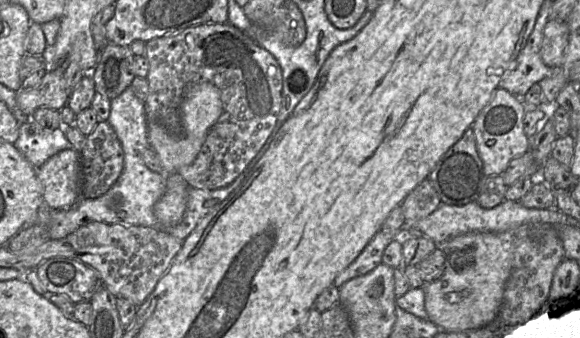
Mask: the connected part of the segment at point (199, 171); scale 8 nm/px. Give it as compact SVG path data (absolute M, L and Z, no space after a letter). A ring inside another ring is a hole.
M209 23L154 38L146 42L149 61L147 75L149 91L144 100L147 123L156 123L170 134L182 134L180 105L187 92L197 83L211 83L220 91L223 112L212 126L196 159L178 170L190 187L204 190L223 188L231 184L257 156L275 127L281 108L282 69L276 58L245 32L230 23Z

